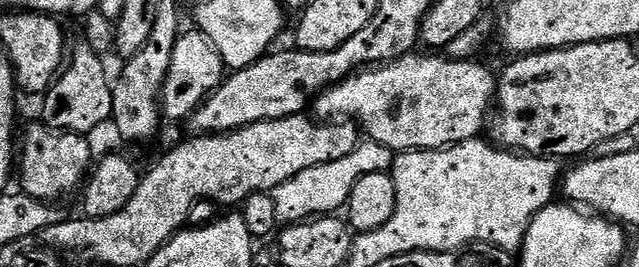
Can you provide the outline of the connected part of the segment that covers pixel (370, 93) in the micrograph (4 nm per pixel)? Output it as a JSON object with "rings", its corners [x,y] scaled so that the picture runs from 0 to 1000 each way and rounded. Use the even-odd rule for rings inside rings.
{"rings":[[[642,202],[612,225],[590,251],[577,247],[545,285],[532,315],[521,315],[493,375],[495,431],[504,453],[521,457],[529,442],[557,442],[579,528],[596,539],[617,573],[653,569],[676,554],[700,554],[726,524],[745,524],[761,491],[762,453],[775,404],[779,288],[759,240],[745,221],[712,225],[696,202]]]}

